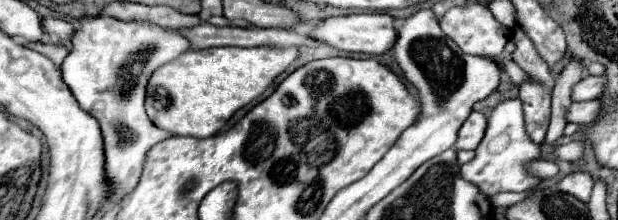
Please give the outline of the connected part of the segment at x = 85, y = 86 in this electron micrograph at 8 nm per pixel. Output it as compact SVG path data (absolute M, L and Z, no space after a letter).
M97 16L97 18L83 18L79 20L79 26L71 38L71 52L65 58L61 70L63 70L63 80L69 86L69 90L73 92L75 100L79 102L79 106L89 112L91 116L95 116L95 120L101 126L103 132L103 140L105 140L105 170L107 170L107 178L111 180L113 188L115 188L115 196L109 200L109 204L121 200L127 192L131 192L143 172L143 164L147 160L147 152L159 144L159 140L167 140L171 134L167 130L157 128L145 114L145 86L149 76L153 74L155 68L159 68L161 64L177 58L179 54L183 54L189 48L189 42L179 36L173 30L167 28L159 28L155 24L149 22L121 22L109 16Z

